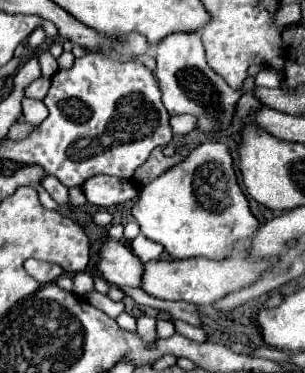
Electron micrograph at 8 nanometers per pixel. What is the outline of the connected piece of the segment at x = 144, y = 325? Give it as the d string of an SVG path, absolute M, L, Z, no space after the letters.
M141 316L139 320L137 320L137 334L141 336L143 334L143 338L145 340L155 340L157 338L157 334L155 334L155 318L151 318L151 316Z

